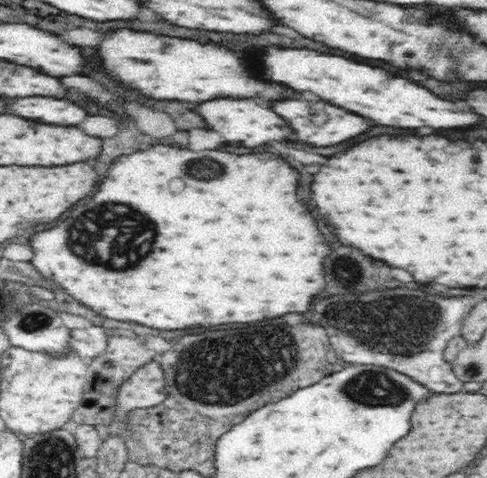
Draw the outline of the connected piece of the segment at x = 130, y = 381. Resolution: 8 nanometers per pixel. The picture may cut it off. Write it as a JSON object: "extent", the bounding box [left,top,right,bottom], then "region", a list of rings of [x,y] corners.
{"extent":[109,361,166,436],"region":[[[148,361],[141,367],[138,367],[131,375],[130,378],[126,379],[126,382],[120,386],[117,397],[118,397],[118,418],[112,424],[109,429],[111,436],[122,435],[124,428],[126,428],[124,420],[129,410],[133,408],[148,408],[159,405],[162,400],[166,398],[166,372],[162,365],[158,361]]]}

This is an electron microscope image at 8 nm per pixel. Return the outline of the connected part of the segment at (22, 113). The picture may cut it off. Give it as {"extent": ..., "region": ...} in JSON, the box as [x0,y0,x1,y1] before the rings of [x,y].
{"extent":[6,98,86,126],"region":[[[50,98],[8,100],[6,110],[12,116],[38,120],[42,124],[56,124],[56,126],[74,126],[78,120],[86,116],[78,106],[70,102],[62,102],[62,100],[50,100]]]}

